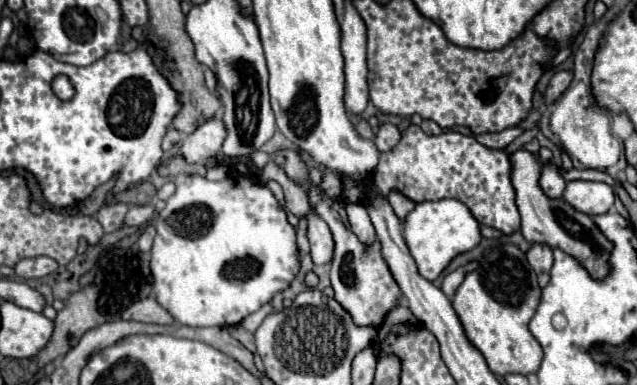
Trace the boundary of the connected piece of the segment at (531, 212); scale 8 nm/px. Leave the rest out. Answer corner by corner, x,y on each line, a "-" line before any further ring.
519,149
511,155
511,179
517,191
517,207
521,213
521,233
529,243
541,243
551,249
561,249
567,255
575,257
593,279
605,279
611,273
609,257
613,251
613,243
601,233
601,229
593,223
589,215
575,211
563,199
549,199
539,187
539,171
541,165
537,163
535,155

